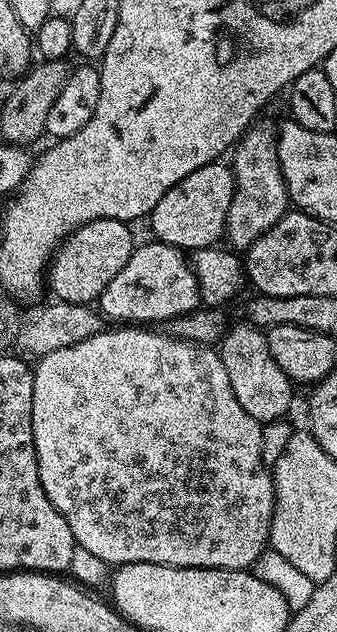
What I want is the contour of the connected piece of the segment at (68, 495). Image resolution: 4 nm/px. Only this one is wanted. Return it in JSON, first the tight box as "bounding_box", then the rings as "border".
{"bounding_box":[32,327,275,569],"border":[[[108,327],[103,333],[74,347],[58,347],[35,362],[34,399],[32,400],[32,434],[38,459],[38,475],[42,489],[50,503],[70,523],[79,548],[90,551],[109,567],[130,563],[158,563],[179,569],[247,569],[269,548],[271,519],[275,511],[275,483],[273,470],[264,466],[264,433],[261,422],[255,421],[234,399],[230,375],[222,367],[222,359],[215,348],[169,337],[152,327]]]}

